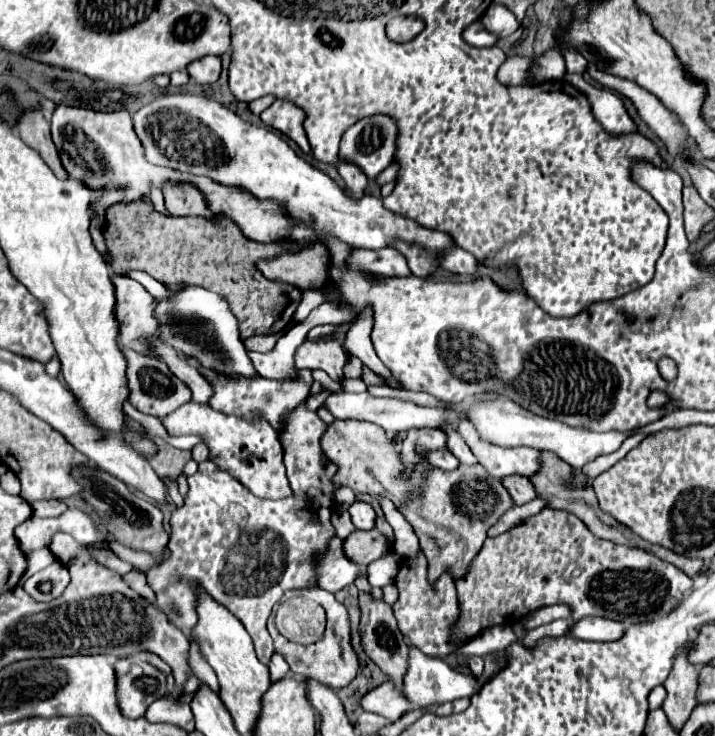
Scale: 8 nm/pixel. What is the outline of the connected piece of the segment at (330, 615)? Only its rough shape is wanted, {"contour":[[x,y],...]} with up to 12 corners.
{"contour":[[320,587],[286,593],[326,611],[326,637],[290,643],[270,629],[294,675],[344,689],[358,673],[348,611]]}

